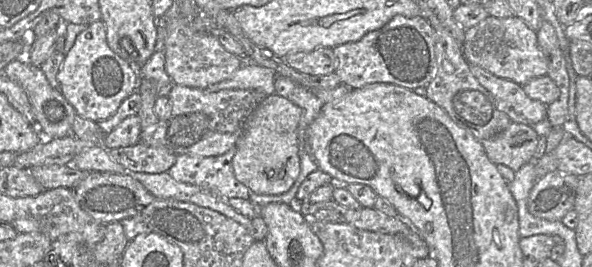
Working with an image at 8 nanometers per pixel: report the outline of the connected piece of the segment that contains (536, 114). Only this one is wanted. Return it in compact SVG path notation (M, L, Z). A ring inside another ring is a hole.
M470 65L470 69L512 122L534 126L547 118L548 106L527 96L522 85L498 77L478 65Z

